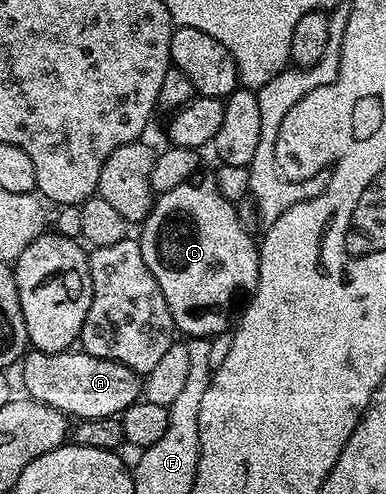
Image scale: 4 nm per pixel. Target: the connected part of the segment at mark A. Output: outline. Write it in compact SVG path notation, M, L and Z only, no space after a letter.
M30 349L21 360L21 367L22 383L29 398L78 421L121 416L133 403L139 402L142 395L143 376L128 369L128 365L92 357L81 349L61 351L55 355Z

